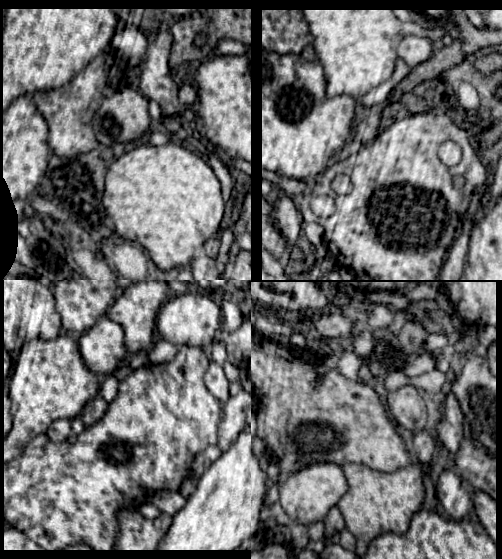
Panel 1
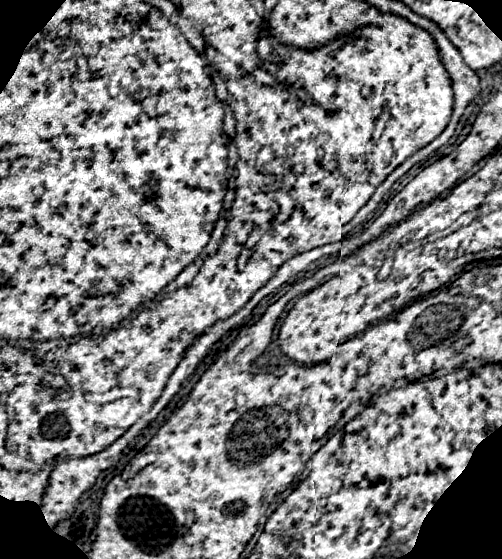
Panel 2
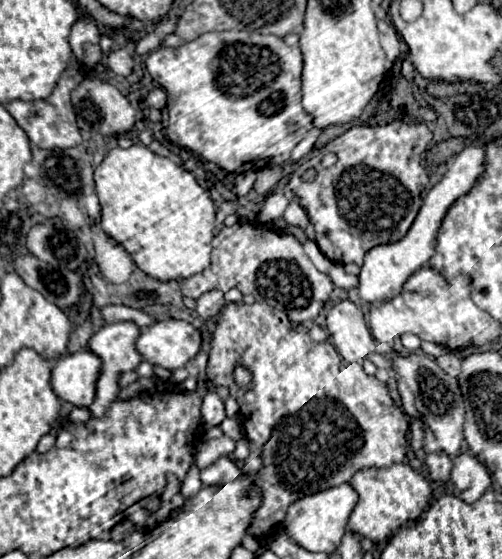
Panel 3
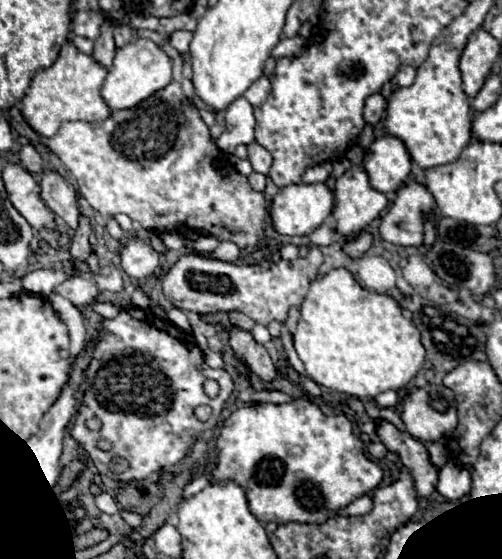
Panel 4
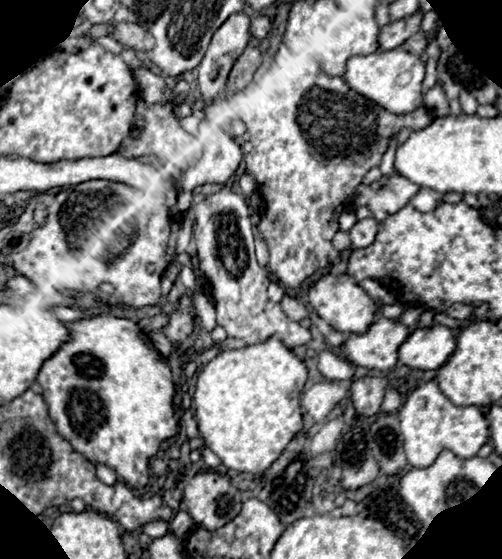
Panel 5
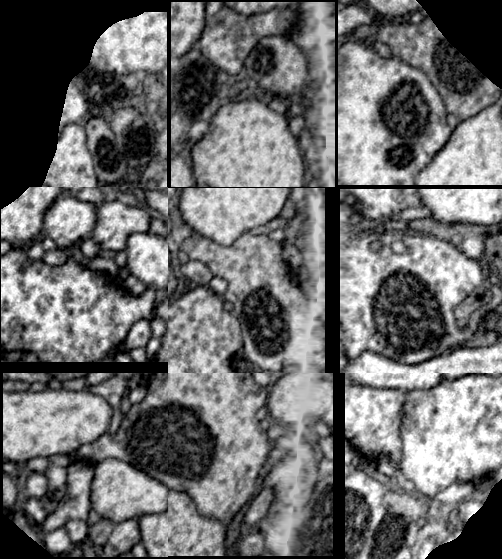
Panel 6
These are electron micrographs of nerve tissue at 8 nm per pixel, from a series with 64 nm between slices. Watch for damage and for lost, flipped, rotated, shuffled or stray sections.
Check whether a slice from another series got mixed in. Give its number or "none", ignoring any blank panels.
2

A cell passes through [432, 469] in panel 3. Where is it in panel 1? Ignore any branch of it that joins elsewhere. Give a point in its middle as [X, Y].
[425, 447]

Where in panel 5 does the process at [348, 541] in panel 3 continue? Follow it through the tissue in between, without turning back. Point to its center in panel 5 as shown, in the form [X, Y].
[392, 35]

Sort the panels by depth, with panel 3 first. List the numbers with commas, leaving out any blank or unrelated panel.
3, 6, 5, 4, 1

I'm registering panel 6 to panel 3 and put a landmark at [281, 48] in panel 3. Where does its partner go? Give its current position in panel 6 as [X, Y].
[439, 117]

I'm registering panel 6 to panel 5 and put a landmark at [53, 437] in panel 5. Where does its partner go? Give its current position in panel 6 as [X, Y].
[439, 80]

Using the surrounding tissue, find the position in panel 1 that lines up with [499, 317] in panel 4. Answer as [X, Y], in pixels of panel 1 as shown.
[21, 196]

